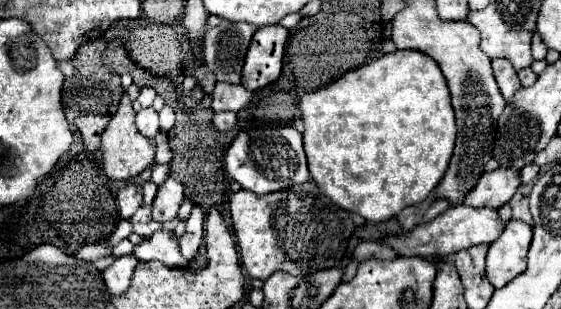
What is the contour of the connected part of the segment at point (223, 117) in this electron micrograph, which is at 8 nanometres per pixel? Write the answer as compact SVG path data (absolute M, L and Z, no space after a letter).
M219 112L213 118L213 126L217 130L231 130L235 126L235 122L237 122L237 116L233 112Z

